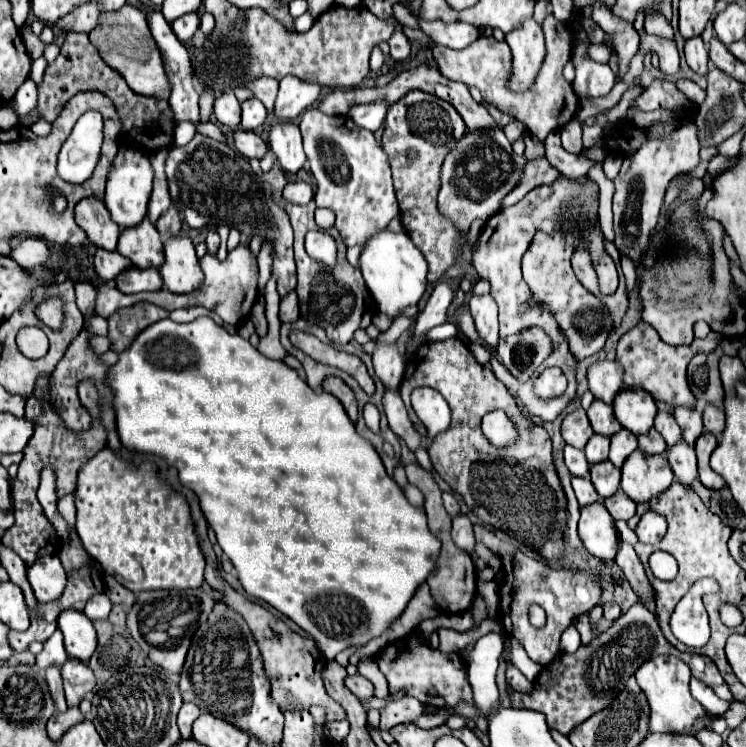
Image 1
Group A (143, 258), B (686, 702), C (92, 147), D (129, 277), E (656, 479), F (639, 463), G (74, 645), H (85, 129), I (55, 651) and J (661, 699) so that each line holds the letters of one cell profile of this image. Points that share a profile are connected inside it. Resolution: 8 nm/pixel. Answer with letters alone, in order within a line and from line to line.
A
B J
C H
D
E F
G
I

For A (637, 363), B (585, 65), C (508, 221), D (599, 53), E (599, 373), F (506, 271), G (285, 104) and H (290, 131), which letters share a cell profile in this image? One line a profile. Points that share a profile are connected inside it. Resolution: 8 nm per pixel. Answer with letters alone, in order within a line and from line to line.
A
B
C F
D
E
G
H

